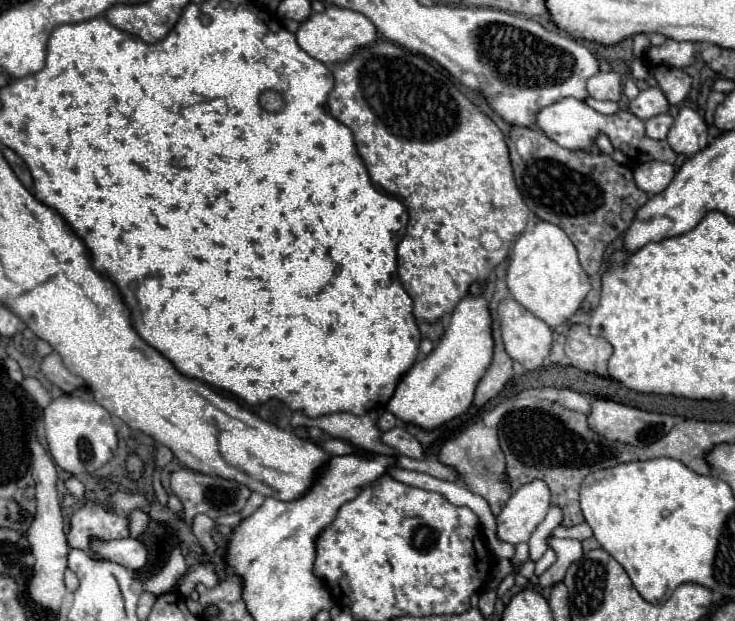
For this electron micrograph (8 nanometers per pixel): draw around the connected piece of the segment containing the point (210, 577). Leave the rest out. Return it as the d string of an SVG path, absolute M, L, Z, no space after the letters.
M200 564L200 566L194 566L188 570L188 576L184 580L184 584L178 588L182 592L182 596L188 596L196 584L204 584L206 588L212 588L218 584L218 578L216 578L216 572L210 564Z

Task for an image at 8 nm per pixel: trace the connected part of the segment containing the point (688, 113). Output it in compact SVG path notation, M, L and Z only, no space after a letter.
M680 108L666 140L674 152L692 156L708 146L708 126L696 110Z

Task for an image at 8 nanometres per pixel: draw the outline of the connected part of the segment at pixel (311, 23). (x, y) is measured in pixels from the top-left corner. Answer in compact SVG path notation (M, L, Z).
M330 4L326 6L324 12L314 12L300 24L296 32L296 40L298 40L298 46L304 52L308 52L312 58L332 66L336 62L348 60L360 46L372 44L376 40L376 28L364 14Z

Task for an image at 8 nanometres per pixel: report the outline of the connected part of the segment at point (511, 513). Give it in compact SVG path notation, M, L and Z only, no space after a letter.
M534 480L518 488L504 510L496 516L496 534L502 542L520 544L528 542L530 534L544 520L550 508L550 490L544 482Z

